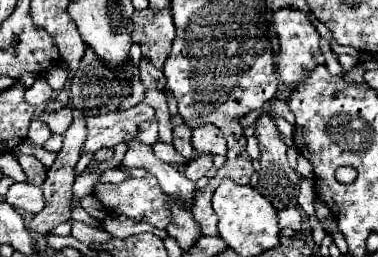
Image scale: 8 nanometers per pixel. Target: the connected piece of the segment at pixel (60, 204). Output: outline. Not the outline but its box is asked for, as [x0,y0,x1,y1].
[30,115,88,235]

